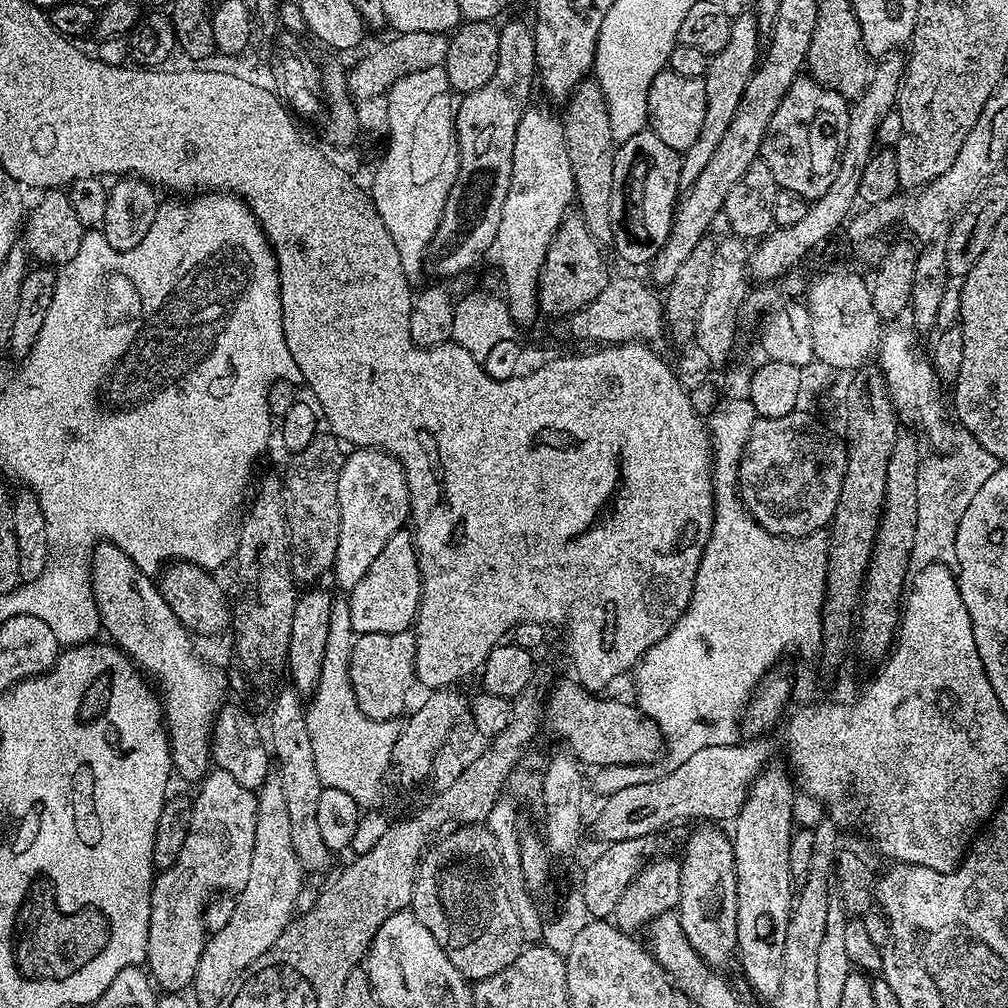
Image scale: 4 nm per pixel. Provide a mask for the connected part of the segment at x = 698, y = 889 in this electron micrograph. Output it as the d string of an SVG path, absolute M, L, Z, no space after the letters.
M700 822L695 825L696 829L689 834L688 840L692 844L688 844L684 848L684 856L680 860L680 903L678 905L678 915L681 922L681 926L685 932L686 938L690 942L690 946L694 948L698 955L707 963L711 965L713 969L720 970L724 963L728 959L733 959L734 953L736 952L736 923L738 913L738 894L736 893L736 859L734 858L734 850L732 849L732 841L727 831L723 832L723 827L717 826L712 822Z

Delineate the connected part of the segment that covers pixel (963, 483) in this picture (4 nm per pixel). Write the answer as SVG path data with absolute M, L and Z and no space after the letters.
M955 427L954 450L937 460L921 459L916 479L915 536L909 558L909 569L917 572L928 565L941 563L955 553L957 524L971 497L983 483L1000 469L1002 461L986 450L968 430Z

